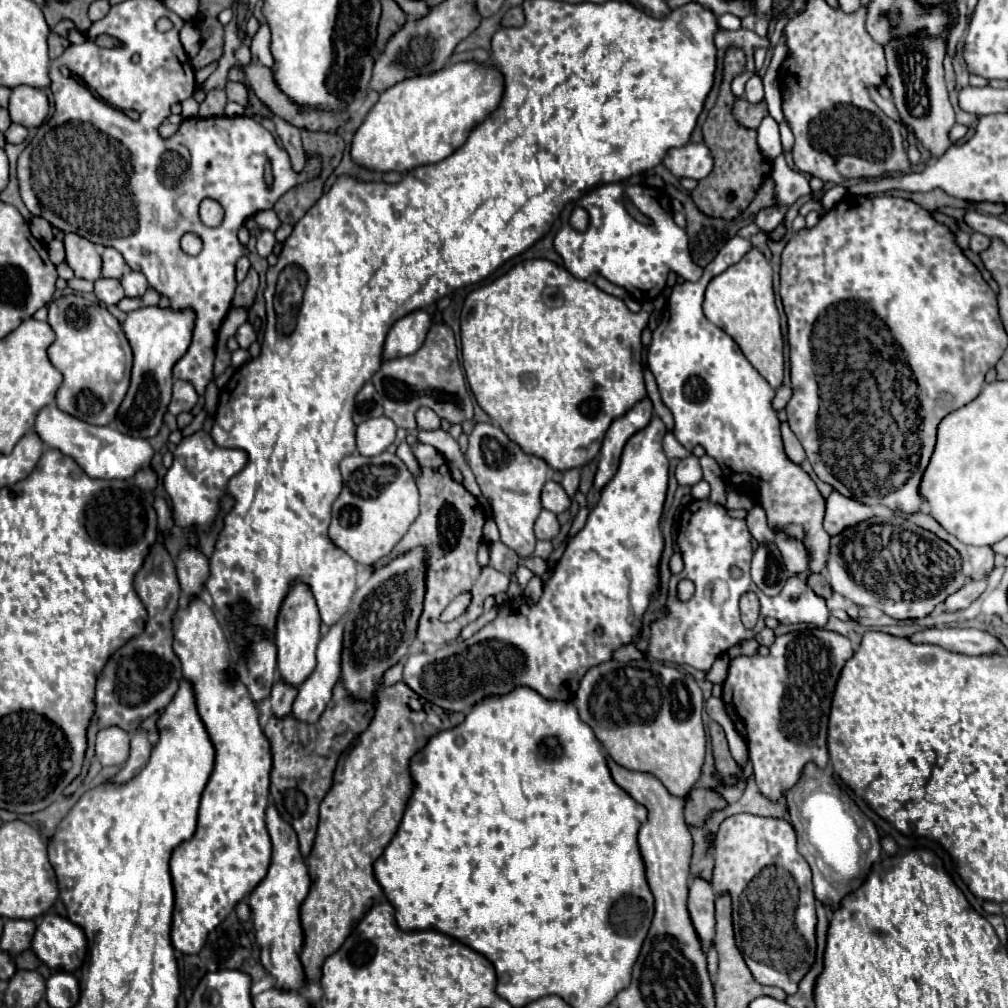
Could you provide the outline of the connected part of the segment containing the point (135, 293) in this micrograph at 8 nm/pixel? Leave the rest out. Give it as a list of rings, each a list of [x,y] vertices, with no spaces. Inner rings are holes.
[[[128,271],[122,279],[120,279],[124,291],[126,291],[126,297],[142,297],[144,291],[148,289],[148,281],[142,273],[138,271]]]

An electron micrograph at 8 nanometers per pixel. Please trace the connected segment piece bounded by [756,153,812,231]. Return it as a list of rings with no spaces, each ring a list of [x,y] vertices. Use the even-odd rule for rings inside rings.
[[[784,153],[778,156],[778,159],[772,161],[772,173],[770,175],[776,183],[776,187],[774,187],[774,205],[766,207],[766,209],[760,209],[758,215],[756,215],[756,223],[762,231],[776,229],[782,223],[788,207],[798,197],[812,192],[808,177],[800,171],[790,169]],[[764,215],[766,215],[766,219],[764,219]]]

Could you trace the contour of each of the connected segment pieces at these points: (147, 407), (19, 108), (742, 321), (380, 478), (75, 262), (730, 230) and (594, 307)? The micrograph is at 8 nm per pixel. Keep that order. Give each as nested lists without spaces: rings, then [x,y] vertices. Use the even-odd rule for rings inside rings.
[[[140,307],[128,313],[122,329],[134,353],[132,383],[116,419],[112,421],[112,427],[130,427],[130,435],[142,439],[150,439],[160,431],[172,397],[172,367],[180,361],[180,357],[184,357],[188,345],[192,343],[194,321],[196,313],[192,313],[192,309],[176,311],[168,307]]]
[[[20,85],[12,89],[10,97],[10,119],[12,123],[20,123],[24,127],[38,127],[48,115],[48,97],[42,89],[34,89],[28,85]]]
[[[756,247],[710,281],[704,299],[704,315],[738,343],[744,357],[770,383],[770,387],[778,389],[782,385],[784,340],[780,331],[780,315],[774,305],[772,267]]]
[[[388,451],[376,457],[352,453],[342,459],[340,471],[344,487],[332,505],[328,535],[332,543],[346,551],[356,563],[372,567],[392,553],[410,523],[418,517],[418,489],[408,467]]]
[[[66,233],[64,245],[66,245],[66,263],[72,267],[76,277],[88,279],[88,281],[100,279],[101,256],[105,247],[90,243],[88,239],[84,239],[76,233]]]
[[[770,187],[762,189],[756,199],[752,201],[752,205],[736,219],[732,221],[726,221],[726,219],[712,219],[712,217],[706,217],[704,213],[700,213],[696,209],[696,205],[692,203],[692,199],[686,195],[682,205],[684,205],[684,213],[686,213],[686,233],[690,237],[690,253],[692,253],[692,259],[696,265],[700,267],[706,267],[714,257],[716,253],[720,251],[720,247],[730,241],[744,225],[752,223],[756,211],[764,205],[770,205],[772,203],[772,197],[770,197]]]
[[[532,259],[532,261],[526,261],[524,265],[520,263],[514,269],[510,269],[506,275],[502,275],[500,279],[474,289],[464,301],[464,307],[462,307],[462,357],[464,359],[462,359],[462,365],[464,365],[464,371],[466,371],[468,385],[470,385],[472,393],[474,393],[474,397],[476,397],[478,405],[492,417],[492,421],[496,421],[500,425],[500,429],[512,441],[516,441],[516,445],[520,445],[520,449],[524,449],[524,453],[544,459],[556,471],[582,467],[586,463],[590,463],[598,455],[602,439],[604,439],[604,433],[610,427],[610,423],[616,417],[622,417],[634,403],[638,403],[640,399],[646,397],[644,375],[642,375],[642,343],[640,343],[640,337],[642,337],[642,331],[648,325],[650,313],[652,313],[652,305],[646,305],[640,313],[632,313],[624,305],[622,299],[600,291],[592,281],[576,279],[564,267],[558,267],[552,261]],[[544,287],[558,287],[564,293],[562,307],[544,305],[544,301],[542,301]]]

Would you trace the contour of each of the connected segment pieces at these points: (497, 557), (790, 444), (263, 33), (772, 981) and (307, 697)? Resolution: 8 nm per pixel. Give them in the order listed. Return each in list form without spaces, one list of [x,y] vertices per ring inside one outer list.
[[[496,541],[490,545],[490,565],[506,575],[512,575],[518,565],[518,557],[502,541]]]
[[[786,421],[782,423],[782,441],[784,441],[784,449],[786,449],[786,455],[790,457],[790,461],[794,461],[794,463],[800,465],[806,459],[806,455],[802,453],[802,445],[796,439],[796,435],[792,433],[792,429],[788,427]]]
[[[266,23],[260,25],[258,33],[254,35],[252,39],[252,45],[250,45],[250,51],[252,55],[258,57],[258,61],[266,67],[272,67],[274,61],[272,61],[272,53],[270,53],[270,41],[272,41],[272,35],[270,35],[270,29]]]
[[[740,813],[726,817],[716,833],[714,877],[712,887],[718,895],[732,899],[732,919],[736,945],[742,949],[744,961],[754,979],[762,985],[776,985],[786,995],[798,991],[800,981],[816,961],[816,899],[812,889],[812,871],[796,849],[796,829],[792,823],[778,817],[758,817]]]
[[[332,625],[328,635],[322,637],[322,641],[318,643],[318,651],[316,651],[318,663],[316,663],[314,673],[298,687],[298,695],[296,695],[296,701],[292,705],[292,717],[296,717],[296,721],[316,723],[316,719],[326,709],[326,703],[332,697],[332,689],[340,679],[340,651],[342,651],[342,627]]]

